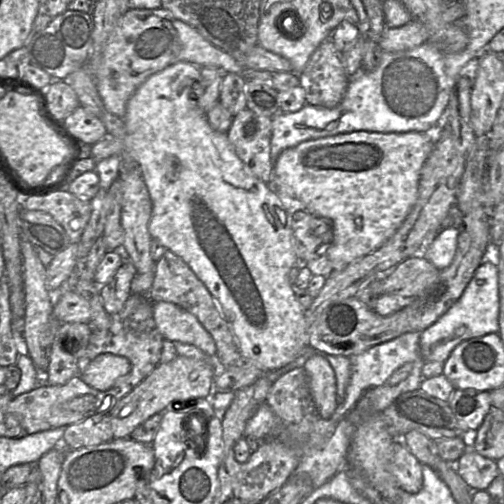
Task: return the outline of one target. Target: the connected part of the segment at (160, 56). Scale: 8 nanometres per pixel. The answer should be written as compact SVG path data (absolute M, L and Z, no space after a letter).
M164 8L129 9L116 23L97 69L96 86L105 108L123 118L126 105L134 92L151 75L180 61L198 67L215 67L223 73L233 72L241 76L243 68L226 52L208 42L198 31L175 18Z

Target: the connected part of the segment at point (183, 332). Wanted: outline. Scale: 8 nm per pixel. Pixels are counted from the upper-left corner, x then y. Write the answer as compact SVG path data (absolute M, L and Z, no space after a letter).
M153 301L152 314L164 339L191 344L207 356L215 357L216 347L213 338L193 314L165 301Z

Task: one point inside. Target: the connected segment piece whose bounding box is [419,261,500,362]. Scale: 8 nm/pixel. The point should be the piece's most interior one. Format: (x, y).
(476, 313)

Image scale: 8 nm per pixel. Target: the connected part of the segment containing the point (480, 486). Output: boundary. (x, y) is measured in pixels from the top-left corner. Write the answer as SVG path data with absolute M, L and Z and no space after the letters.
M467 448L452 464L472 491L487 490L490 483L499 475L498 461L486 458L472 448Z

